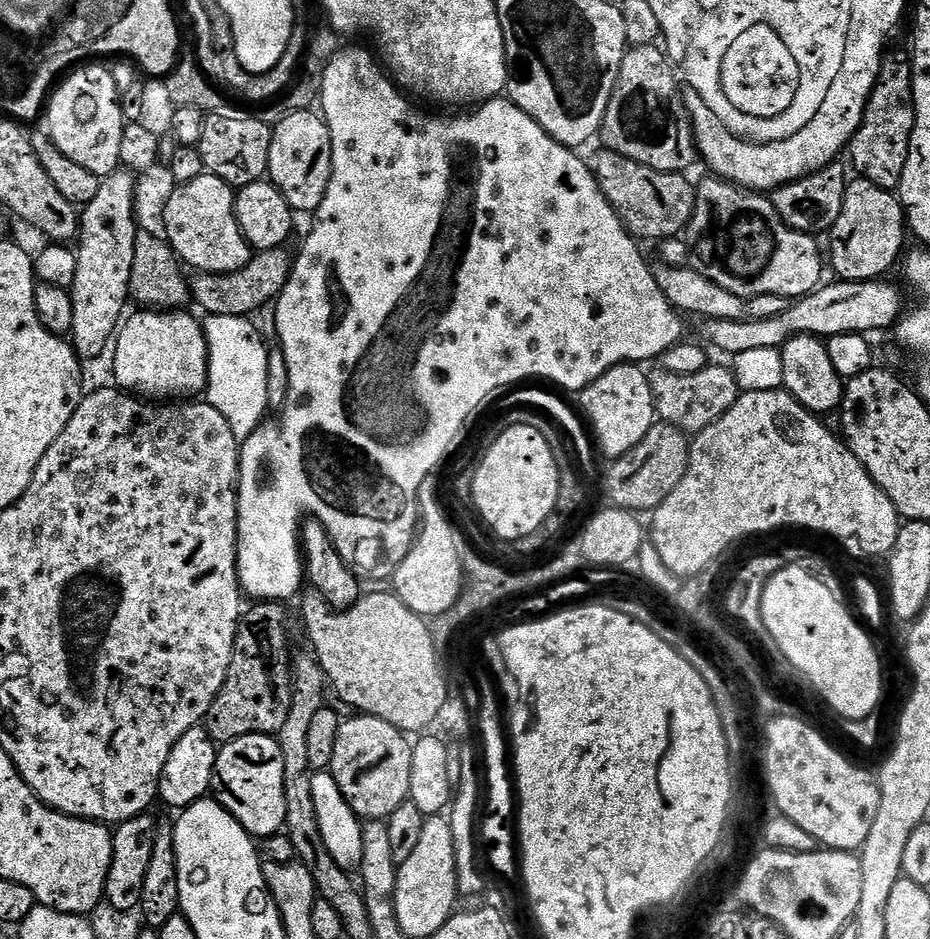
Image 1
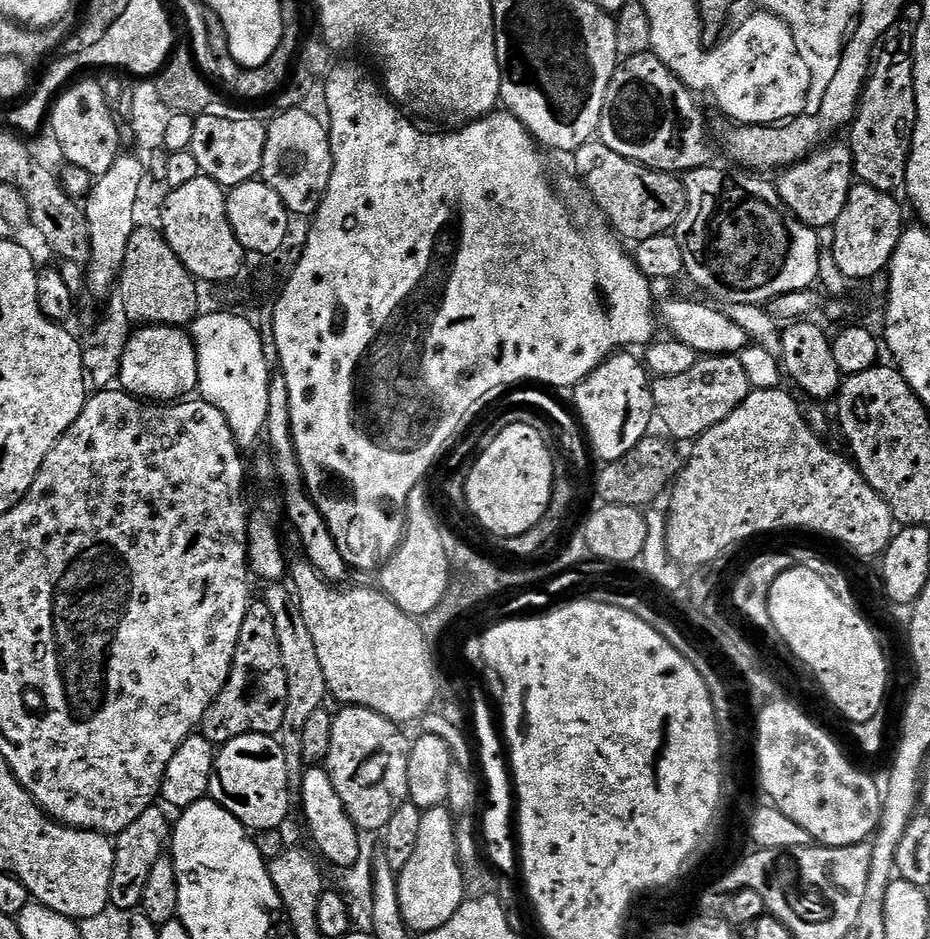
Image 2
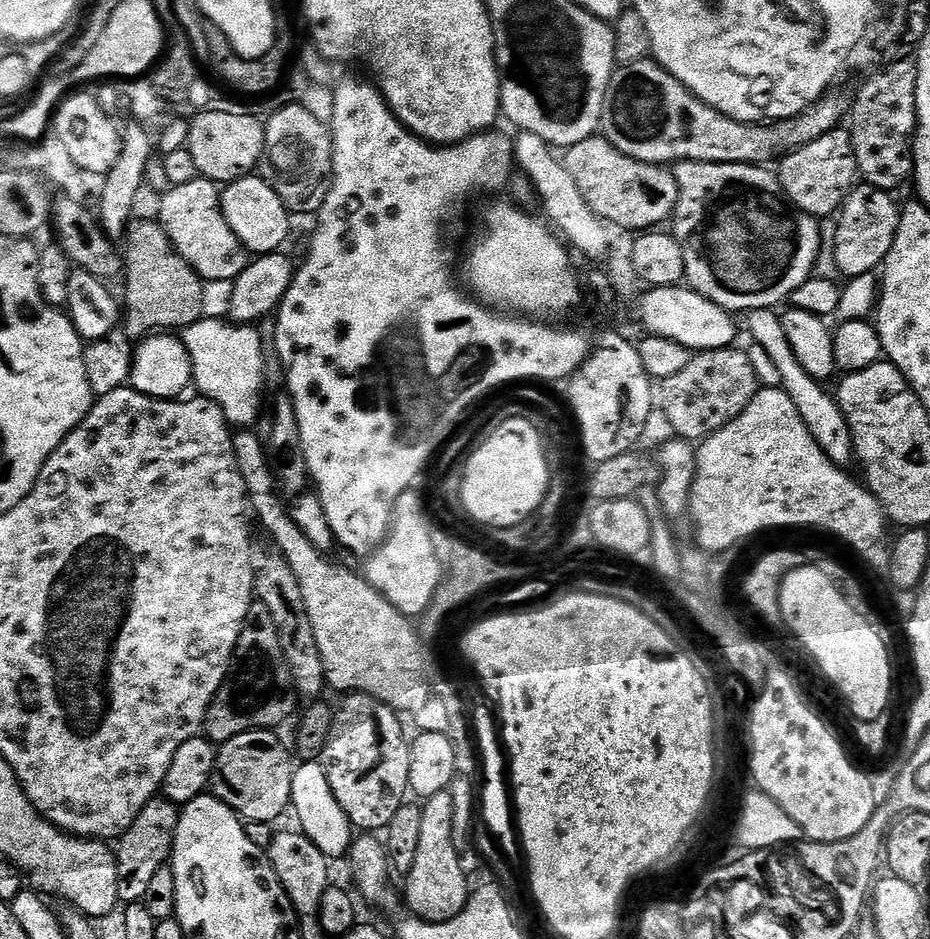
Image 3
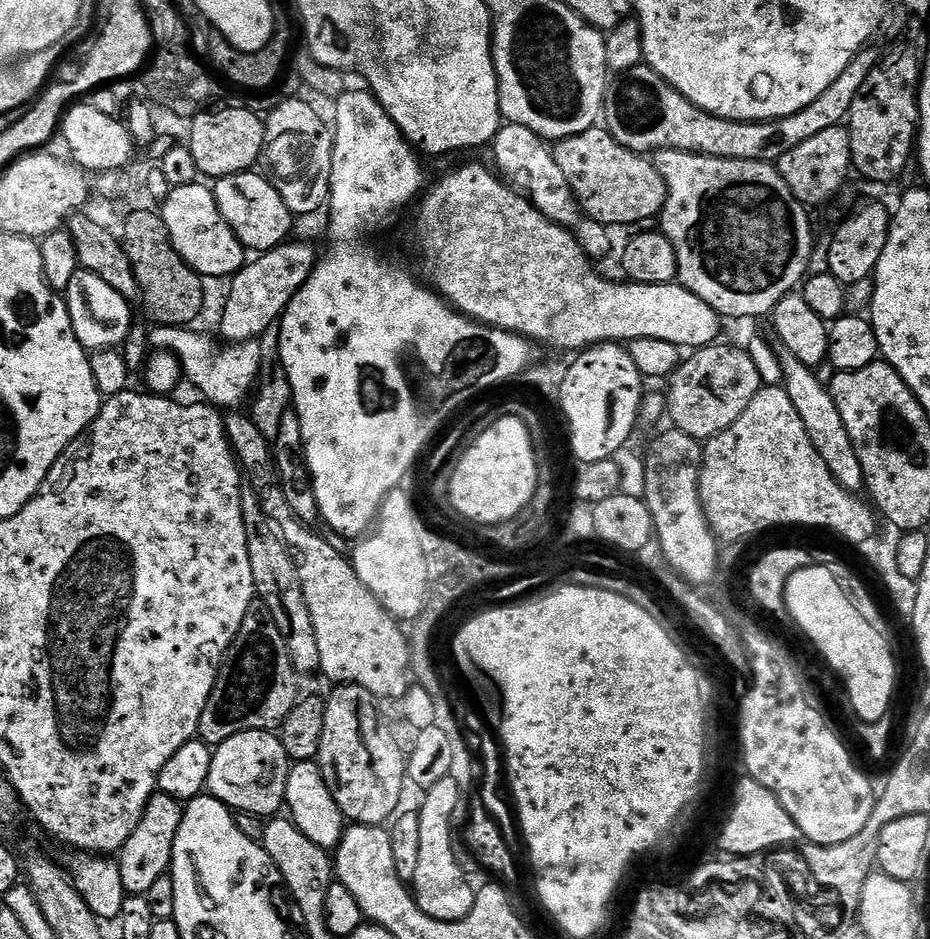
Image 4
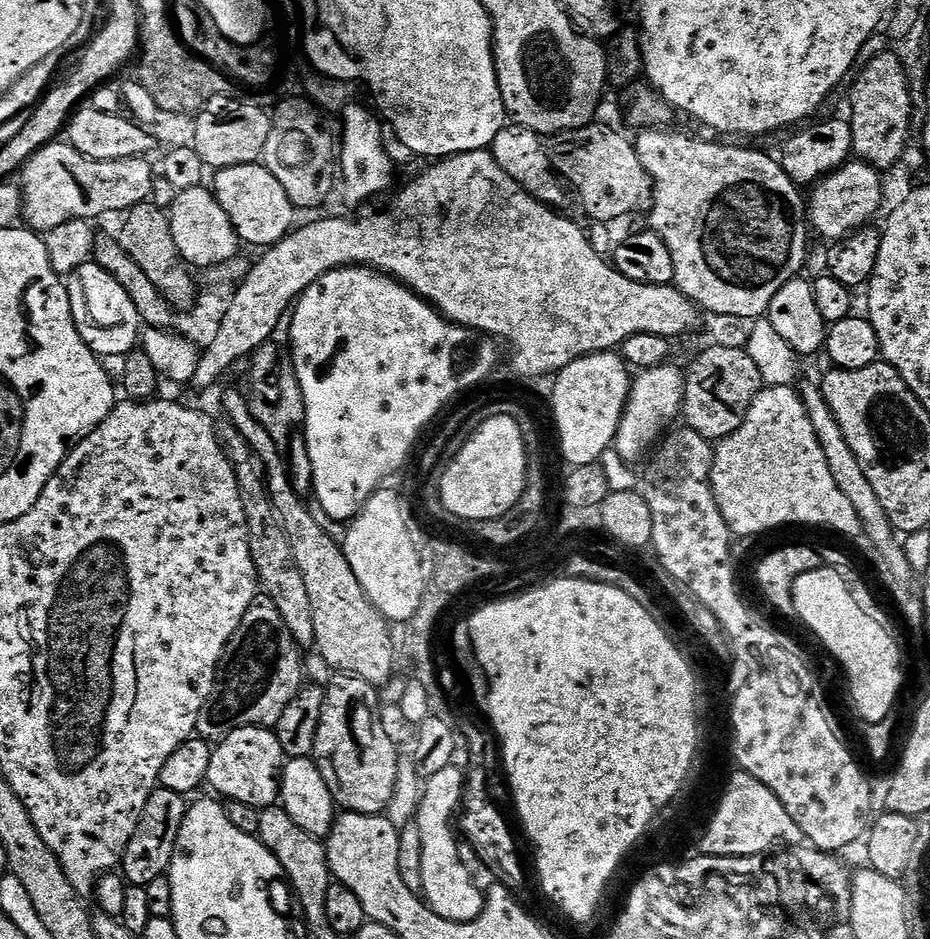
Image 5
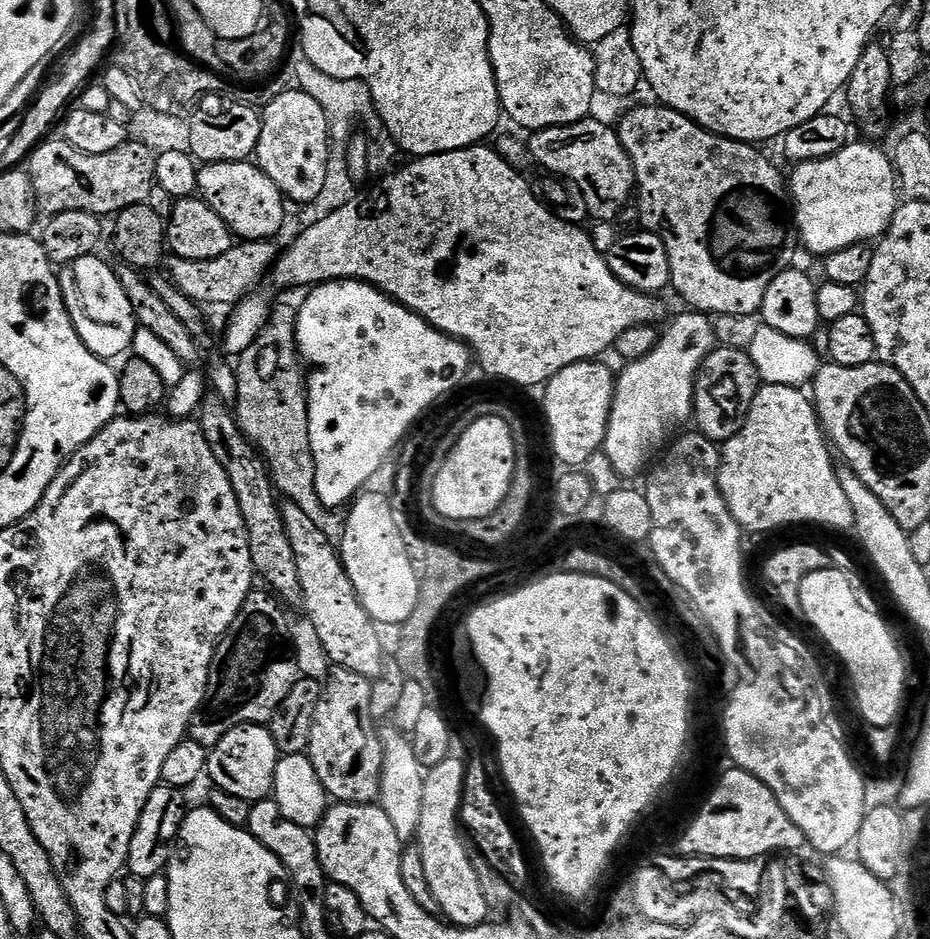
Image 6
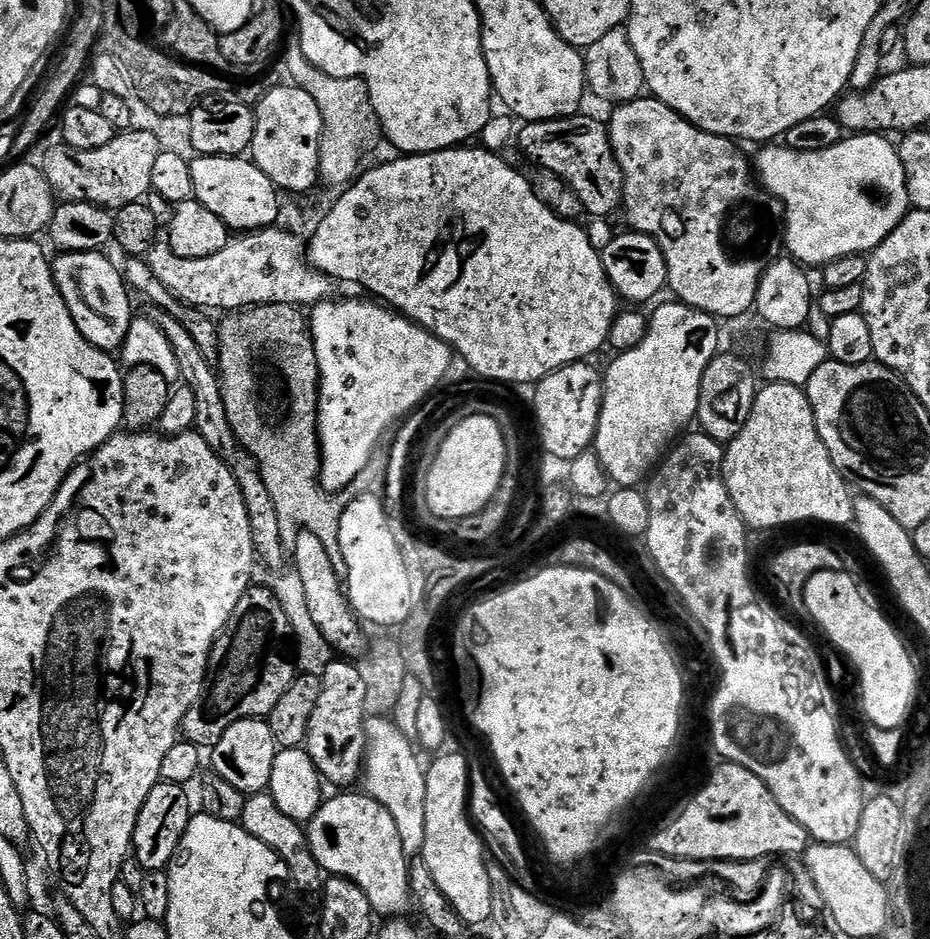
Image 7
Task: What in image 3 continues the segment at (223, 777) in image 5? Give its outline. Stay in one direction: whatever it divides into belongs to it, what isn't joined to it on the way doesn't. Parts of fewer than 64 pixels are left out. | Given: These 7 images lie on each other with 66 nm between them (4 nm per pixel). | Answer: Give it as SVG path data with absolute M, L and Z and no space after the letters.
M272 730L247 732L219 745L212 771L211 795L245 821L272 824L284 811L289 811L294 756L289 749L289 753L284 749L283 742L276 735Z

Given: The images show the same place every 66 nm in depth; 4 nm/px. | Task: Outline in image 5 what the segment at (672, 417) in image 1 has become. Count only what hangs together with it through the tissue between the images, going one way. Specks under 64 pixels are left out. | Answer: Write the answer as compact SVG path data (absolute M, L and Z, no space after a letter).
M712 344L705 352L698 353L696 361L684 372L683 423L702 434L702 438L722 441L746 422L746 410L750 410L763 387L764 379L758 374L758 366L754 366L747 347Z

